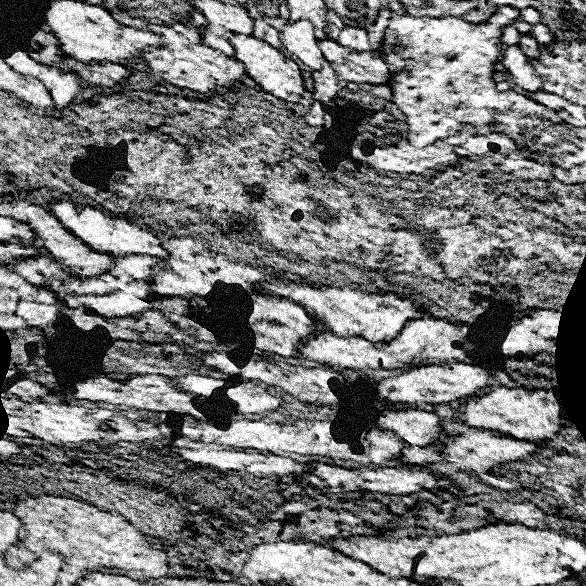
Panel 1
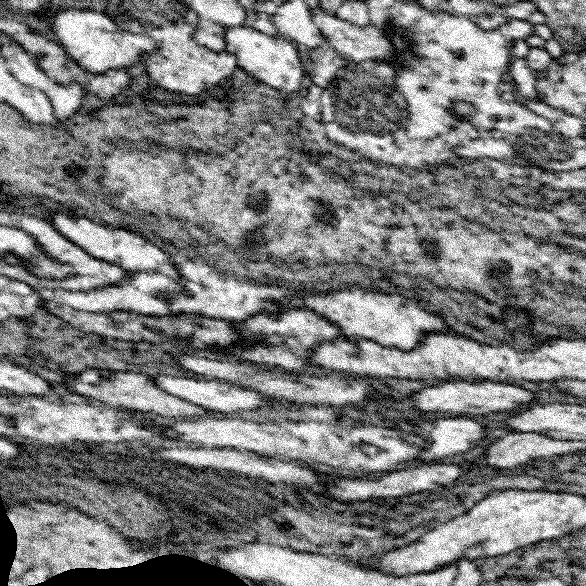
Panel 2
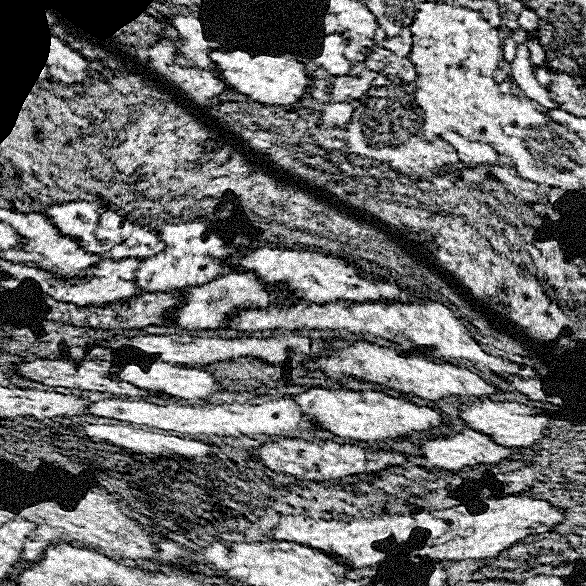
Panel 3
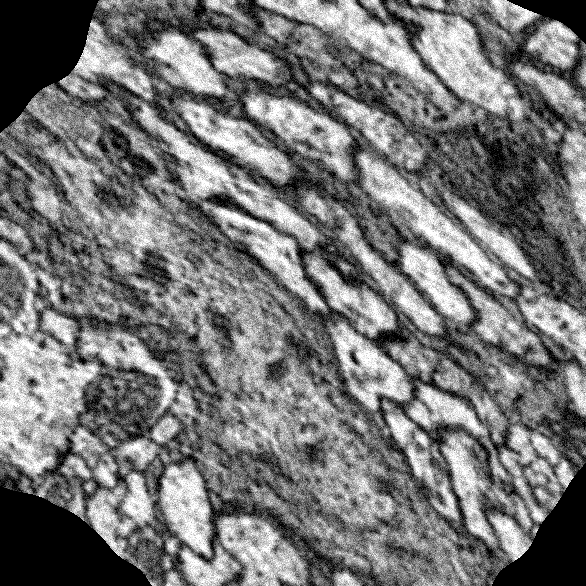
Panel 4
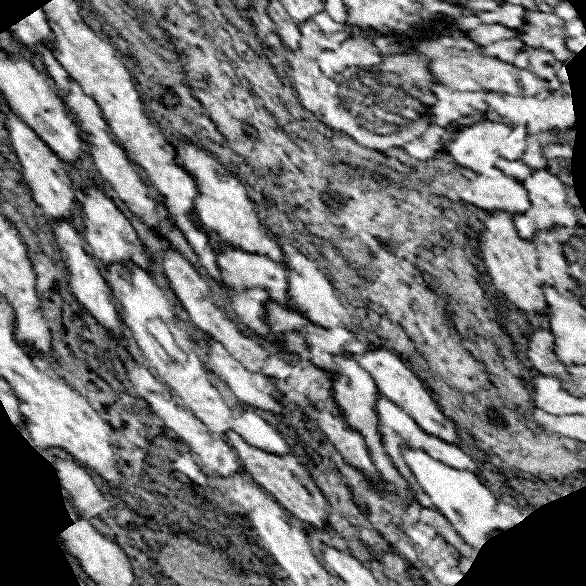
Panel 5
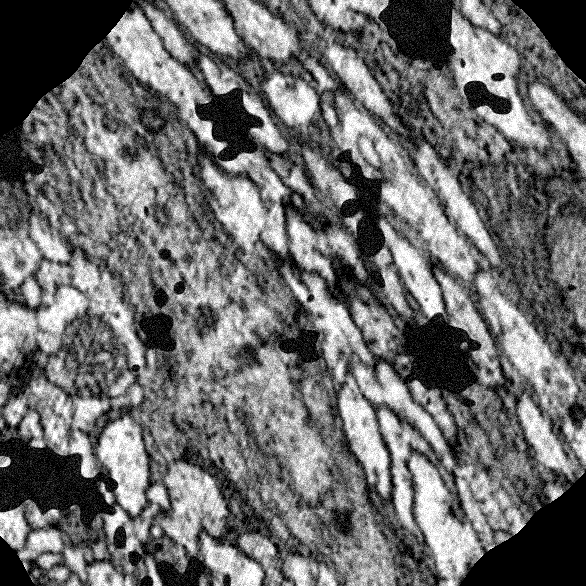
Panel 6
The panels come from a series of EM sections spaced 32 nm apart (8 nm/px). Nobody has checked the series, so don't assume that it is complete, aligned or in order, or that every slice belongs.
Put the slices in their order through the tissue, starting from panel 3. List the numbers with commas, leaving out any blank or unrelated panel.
3, 4, 1, 2, 6, 5

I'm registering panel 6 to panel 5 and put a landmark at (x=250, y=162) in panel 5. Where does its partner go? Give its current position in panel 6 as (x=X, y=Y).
(x=191, y=221)

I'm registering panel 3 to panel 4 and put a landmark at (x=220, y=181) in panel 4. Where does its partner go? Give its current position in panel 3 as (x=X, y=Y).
(x=422, y=331)

